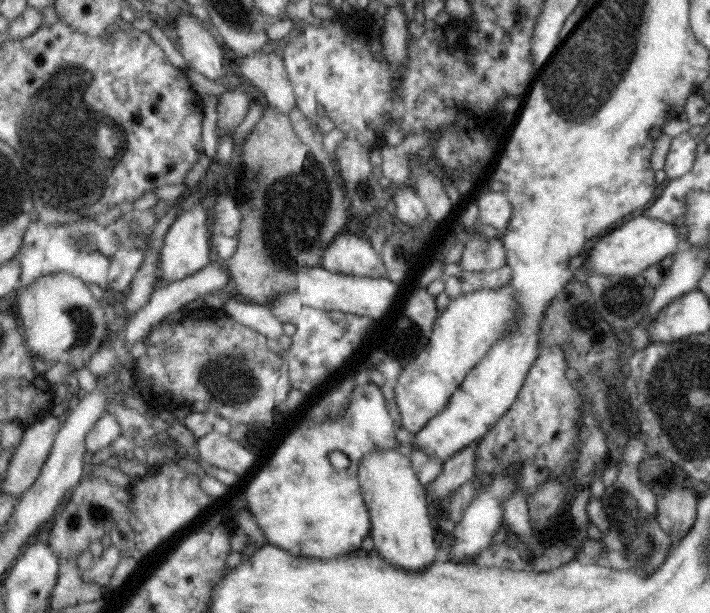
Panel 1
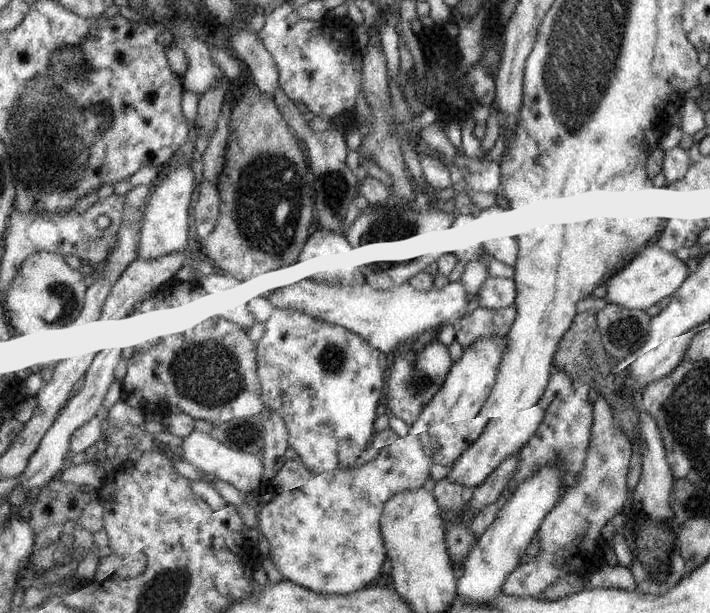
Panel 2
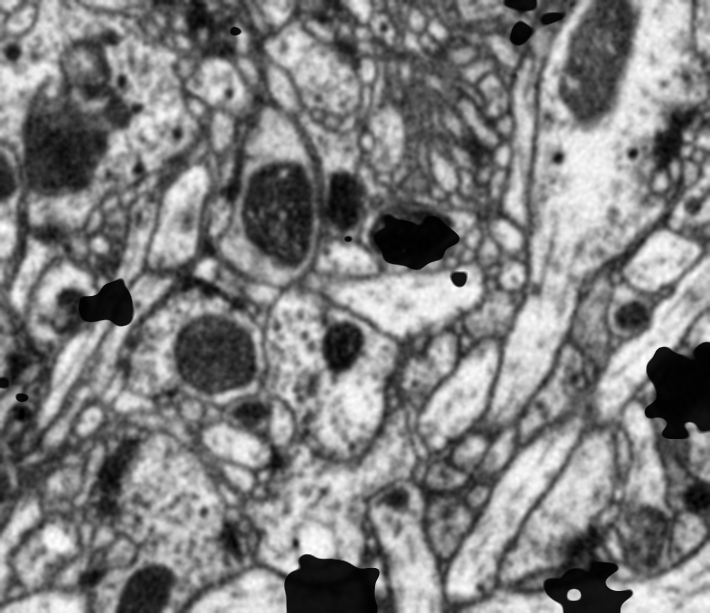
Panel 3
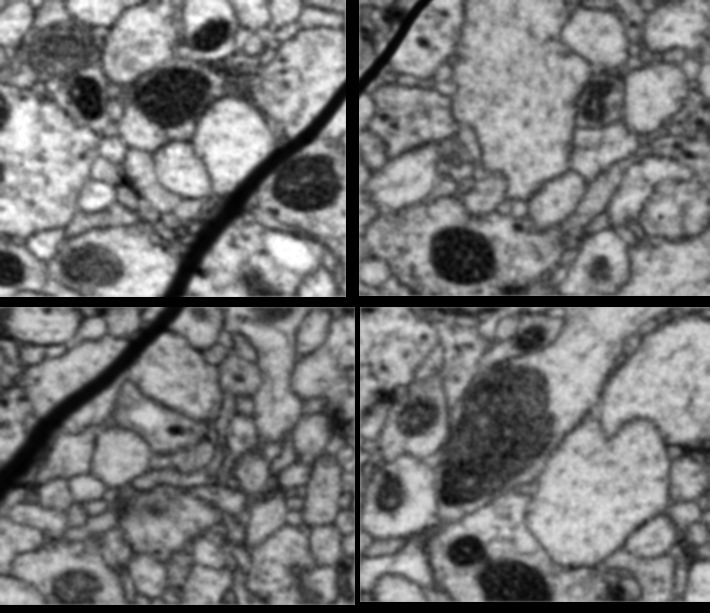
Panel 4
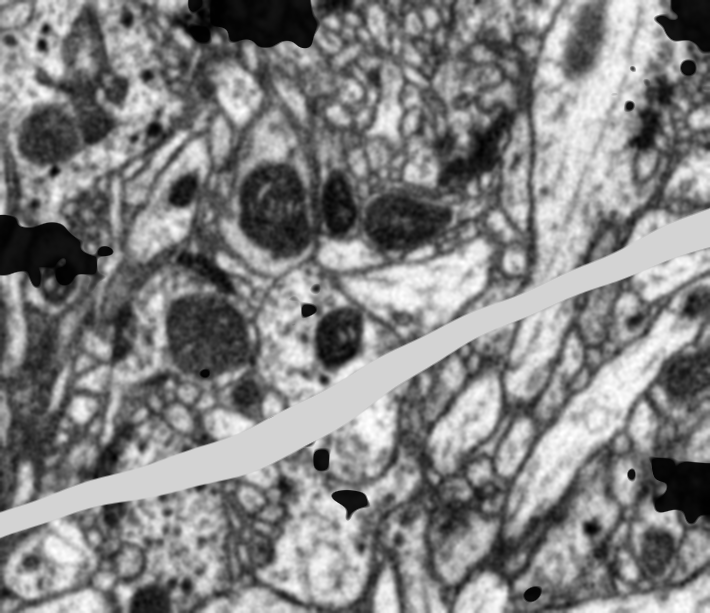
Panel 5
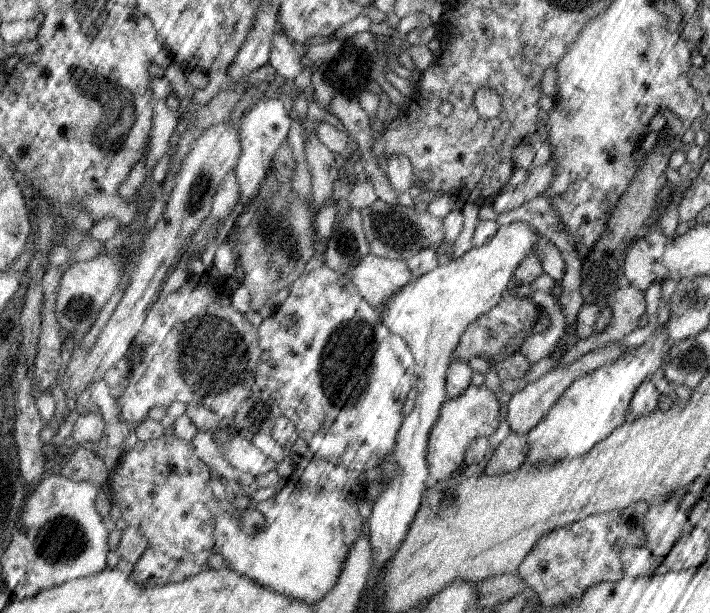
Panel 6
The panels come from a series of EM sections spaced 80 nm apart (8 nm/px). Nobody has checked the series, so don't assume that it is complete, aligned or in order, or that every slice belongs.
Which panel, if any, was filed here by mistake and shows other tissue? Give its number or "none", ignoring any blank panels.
4

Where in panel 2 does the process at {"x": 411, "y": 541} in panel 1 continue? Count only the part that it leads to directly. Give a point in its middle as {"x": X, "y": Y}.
{"x": 414, "y": 528}

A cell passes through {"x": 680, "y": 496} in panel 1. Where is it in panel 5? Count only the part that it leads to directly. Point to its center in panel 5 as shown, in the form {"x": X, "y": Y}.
{"x": 698, "y": 550}

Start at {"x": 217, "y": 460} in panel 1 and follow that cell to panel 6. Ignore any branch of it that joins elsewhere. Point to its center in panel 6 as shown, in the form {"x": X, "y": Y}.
{"x": 239, "y": 451}

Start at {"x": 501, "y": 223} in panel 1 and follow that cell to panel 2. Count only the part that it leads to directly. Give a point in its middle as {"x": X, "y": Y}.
{"x": 501, "y": 244}

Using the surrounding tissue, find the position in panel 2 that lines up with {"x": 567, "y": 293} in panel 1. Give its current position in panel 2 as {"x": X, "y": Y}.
{"x": 572, "y": 331}

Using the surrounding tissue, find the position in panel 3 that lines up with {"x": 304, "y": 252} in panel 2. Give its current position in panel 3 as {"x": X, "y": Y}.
{"x": 314, "y": 254}

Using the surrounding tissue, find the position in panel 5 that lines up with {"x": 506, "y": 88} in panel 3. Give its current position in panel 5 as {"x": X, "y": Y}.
{"x": 502, "y": 80}

